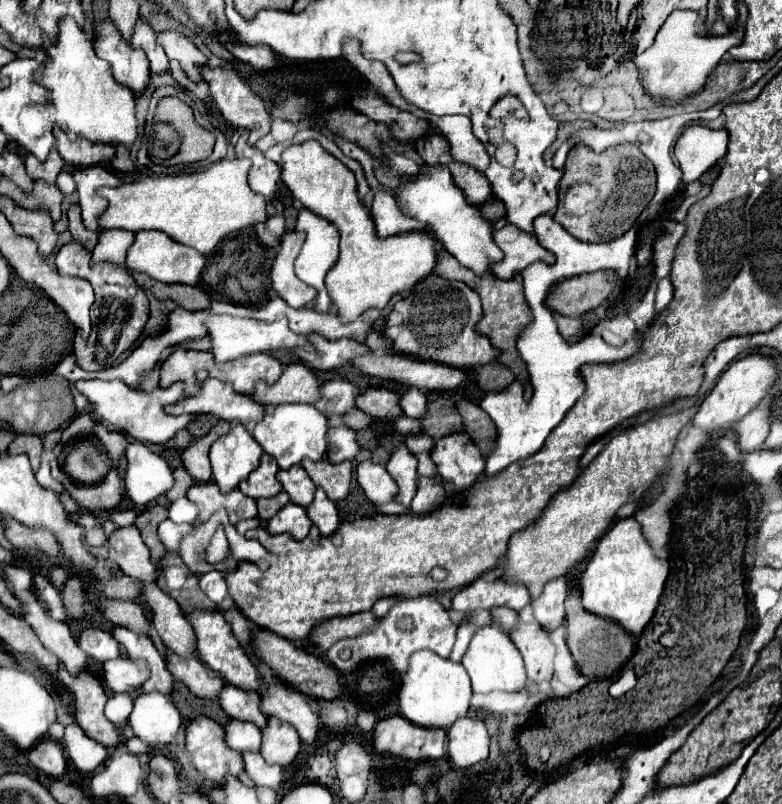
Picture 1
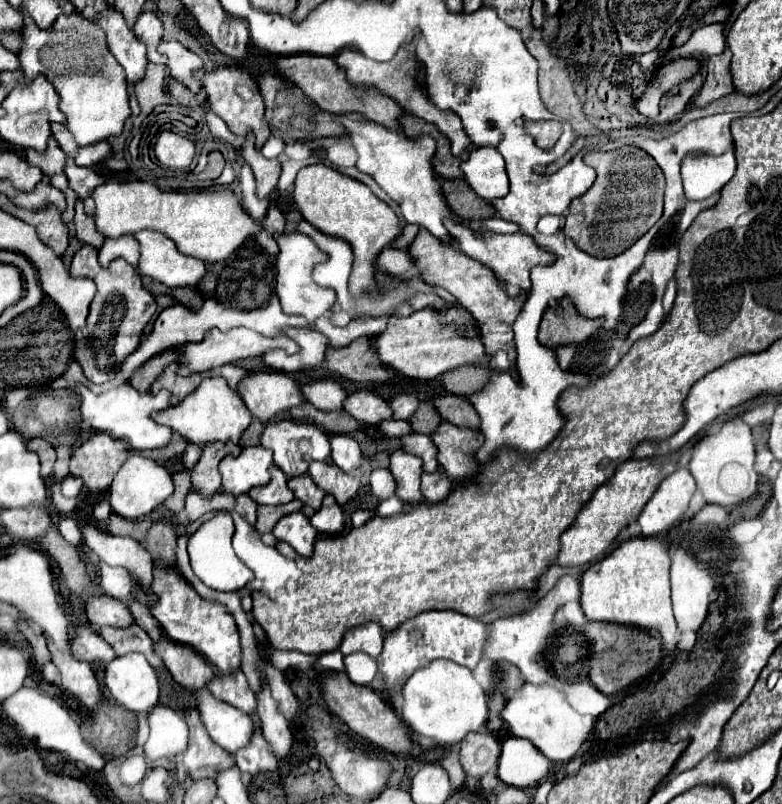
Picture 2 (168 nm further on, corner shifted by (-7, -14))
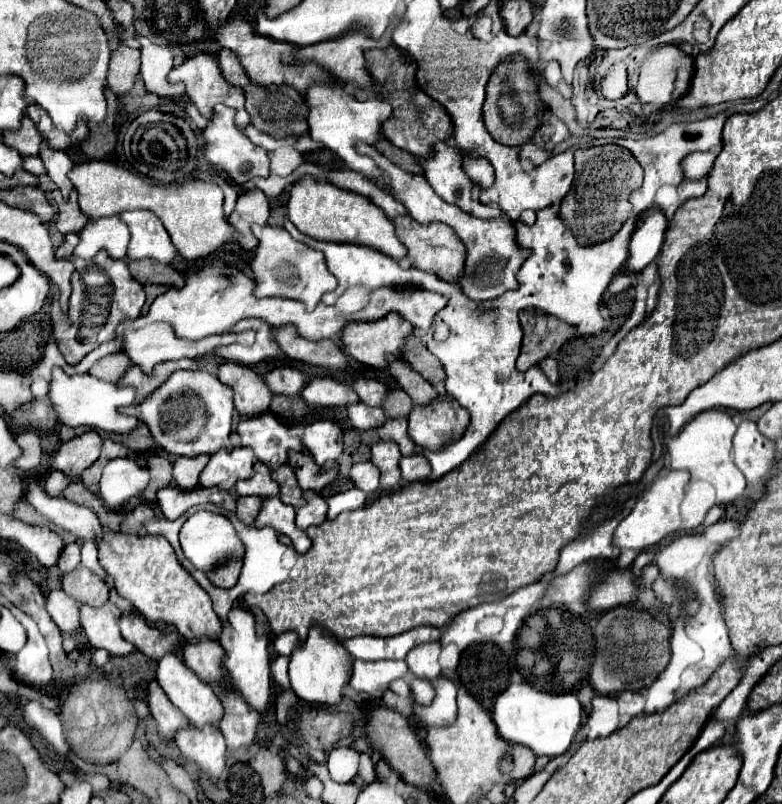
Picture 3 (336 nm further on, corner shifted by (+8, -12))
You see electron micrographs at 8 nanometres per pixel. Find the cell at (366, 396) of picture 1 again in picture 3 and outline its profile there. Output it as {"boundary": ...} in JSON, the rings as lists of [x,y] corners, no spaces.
{"boundary":[[[312,377],[304,393],[300,393],[304,401],[312,407],[346,407],[350,403],[358,403],[358,395],[344,383],[334,381],[332,377]]]}

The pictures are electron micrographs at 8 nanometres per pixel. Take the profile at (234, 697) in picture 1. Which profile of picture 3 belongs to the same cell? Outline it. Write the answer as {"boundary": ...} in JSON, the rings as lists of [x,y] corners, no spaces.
{"boundary":[[[204,637],[204,641],[186,641],[182,645],[184,663],[208,685],[220,681],[222,665],[224,665],[224,649],[212,637]]]}

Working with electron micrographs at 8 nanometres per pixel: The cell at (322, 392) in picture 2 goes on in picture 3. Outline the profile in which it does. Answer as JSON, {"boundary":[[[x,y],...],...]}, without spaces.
{"boundary":[[[276,367],[268,371],[264,379],[268,389],[272,389],[274,395],[286,395],[286,397],[300,395],[300,391],[306,385],[306,377],[300,371],[290,367]]]}

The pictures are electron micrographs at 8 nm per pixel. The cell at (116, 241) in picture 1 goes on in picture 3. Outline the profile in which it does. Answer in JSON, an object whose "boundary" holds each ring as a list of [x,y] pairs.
{"boundary":[[[118,215],[88,221],[88,225],[84,225],[84,229],[78,235],[80,235],[80,243],[74,249],[74,255],[78,259],[90,261],[100,249],[106,249],[112,259],[126,257],[130,233]]]}

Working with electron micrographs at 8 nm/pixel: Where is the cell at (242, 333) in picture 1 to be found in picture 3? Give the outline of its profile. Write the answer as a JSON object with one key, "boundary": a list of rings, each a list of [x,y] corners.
{"boundary":[[[152,323],[152,325],[144,325],[144,327],[126,327],[124,333],[124,343],[122,343],[122,353],[126,353],[126,357],[130,359],[132,365],[138,365],[144,373],[152,373],[152,367],[164,361],[178,361],[182,357],[200,357],[206,353],[212,353],[216,347],[220,345],[230,345],[234,341],[242,341],[242,335],[234,335],[234,333],[222,333],[222,335],[208,335],[204,339],[198,341],[186,341],[186,339],[178,339],[174,335],[174,329],[168,327],[166,323]]]}

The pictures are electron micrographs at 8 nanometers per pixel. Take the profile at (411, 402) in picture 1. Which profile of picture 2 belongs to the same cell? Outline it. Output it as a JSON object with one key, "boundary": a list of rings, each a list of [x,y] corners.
{"boundary":[[[397,395],[391,401],[391,409],[393,409],[393,419],[405,419],[409,421],[411,415],[417,411],[419,407],[419,399],[413,395]]]}

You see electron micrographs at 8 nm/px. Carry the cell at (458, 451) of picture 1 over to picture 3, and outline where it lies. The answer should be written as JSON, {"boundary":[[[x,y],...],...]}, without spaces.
{"boundary":[[[440,395],[428,405],[414,405],[408,415],[408,435],[416,445],[438,451],[448,441],[456,441],[468,427],[468,421],[468,411],[454,397]]]}

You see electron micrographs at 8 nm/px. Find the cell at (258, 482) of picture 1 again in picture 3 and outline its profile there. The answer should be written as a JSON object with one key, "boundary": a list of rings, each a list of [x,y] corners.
{"boundary":[[[256,461],[254,471],[256,473],[254,473],[252,479],[236,483],[236,493],[238,495],[258,495],[258,497],[274,497],[274,495],[278,495],[280,487],[276,485],[276,481],[272,481],[270,469],[264,463]]]}

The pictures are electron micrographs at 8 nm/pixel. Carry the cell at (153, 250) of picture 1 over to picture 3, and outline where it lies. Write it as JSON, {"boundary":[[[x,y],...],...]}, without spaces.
{"boundary":[[[124,211],[120,217],[132,235],[128,245],[130,259],[152,257],[162,263],[170,263],[174,259],[176,249],[170,241],[170,235],[152,211]]]}

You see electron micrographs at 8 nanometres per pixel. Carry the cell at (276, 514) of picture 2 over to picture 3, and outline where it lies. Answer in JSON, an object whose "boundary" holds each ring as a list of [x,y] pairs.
{"boundary":[[[254,495],[238,497],[238,501],[236,501],[236,517],[240,517],[242,523],[252,525],[258,511],[260,511],[260,507],[262,507],[262,497],[254,497]]]}

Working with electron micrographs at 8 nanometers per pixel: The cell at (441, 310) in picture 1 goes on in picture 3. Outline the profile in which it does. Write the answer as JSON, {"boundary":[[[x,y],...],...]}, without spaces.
{"boundary":[[[390,313],[382,321],[360,323],[352,321],[344,325],[340,333],[340,349],[356,361],[376,367],[388,369],[386,355],[394,353],[400,357],[400,345],[412,335],[412,327],[400,315]]]}

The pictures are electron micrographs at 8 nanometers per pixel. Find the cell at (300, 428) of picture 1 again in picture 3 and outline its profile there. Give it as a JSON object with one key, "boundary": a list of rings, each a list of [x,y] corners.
{"boundary":[[[270,411],[268,413],[260,413],[260,417],[242,417],[238,427],[236,427],[236,431],[240,435],[240,445],[242,447],[250,447],[254,451],[254,455],[258,457],[258,461],[266,463],[272,471],[288,461],[288,451],[302,451],[304,449],[302,441],[292,437],[288,433],[288,427]]]}

